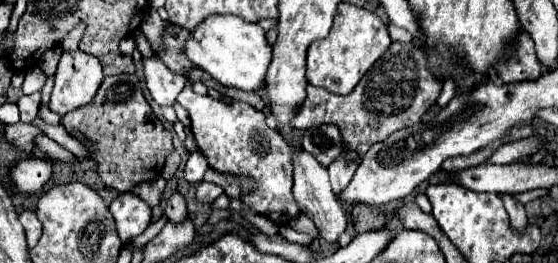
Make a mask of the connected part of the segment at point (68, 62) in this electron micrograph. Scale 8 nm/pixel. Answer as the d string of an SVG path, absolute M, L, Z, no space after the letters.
M79 49L65 51L55 73L49 109L63 117L77 107L87 105L95 97L103 79L105 75L97 57Z

